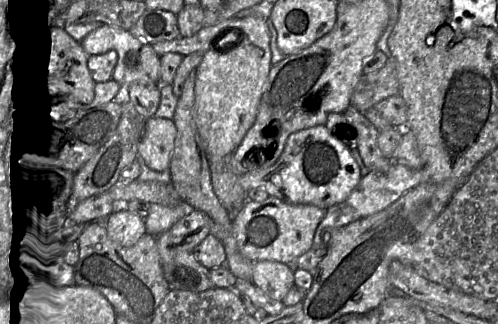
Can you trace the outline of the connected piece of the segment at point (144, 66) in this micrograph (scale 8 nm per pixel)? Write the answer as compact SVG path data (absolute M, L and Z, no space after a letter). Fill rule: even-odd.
M103 24L86 35L81 40L81 44L89 55L105 53L109 50L117 52L118 60L112 78L122 86L128 86L131 83L157 85L160 82L160 56L155 52L152 44L142 42L131 35L129 30Z

